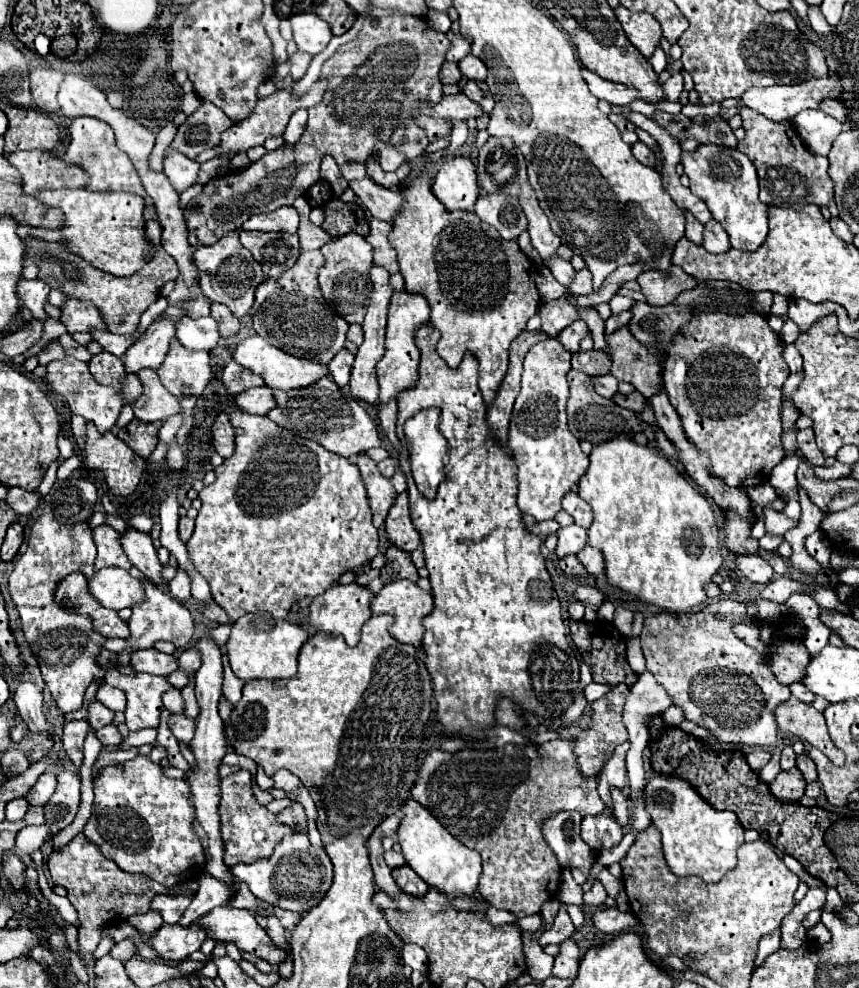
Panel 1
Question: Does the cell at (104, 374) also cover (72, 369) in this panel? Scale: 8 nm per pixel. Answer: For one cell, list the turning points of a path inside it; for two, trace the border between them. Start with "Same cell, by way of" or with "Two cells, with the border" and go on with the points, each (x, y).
Two cells, with the border (88, 363), (93, 378), (103, 386), (112, 386), (115, 390), (118, 390), (124, 405)

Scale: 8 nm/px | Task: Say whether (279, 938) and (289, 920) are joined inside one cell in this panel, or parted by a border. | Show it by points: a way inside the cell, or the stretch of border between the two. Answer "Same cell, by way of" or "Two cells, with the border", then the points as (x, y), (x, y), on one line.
Two cells, with the border (271, 912), (275, 916), (277, 916), (277, 918), (280, 920), (280, 923), (283, 925), (283, 928), (286, 928), (286, 931), (288, 933)

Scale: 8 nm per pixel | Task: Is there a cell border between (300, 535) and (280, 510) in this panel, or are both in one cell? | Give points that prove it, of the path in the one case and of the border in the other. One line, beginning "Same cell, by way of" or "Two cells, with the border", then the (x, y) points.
Same cell, by way of (294, 523)

